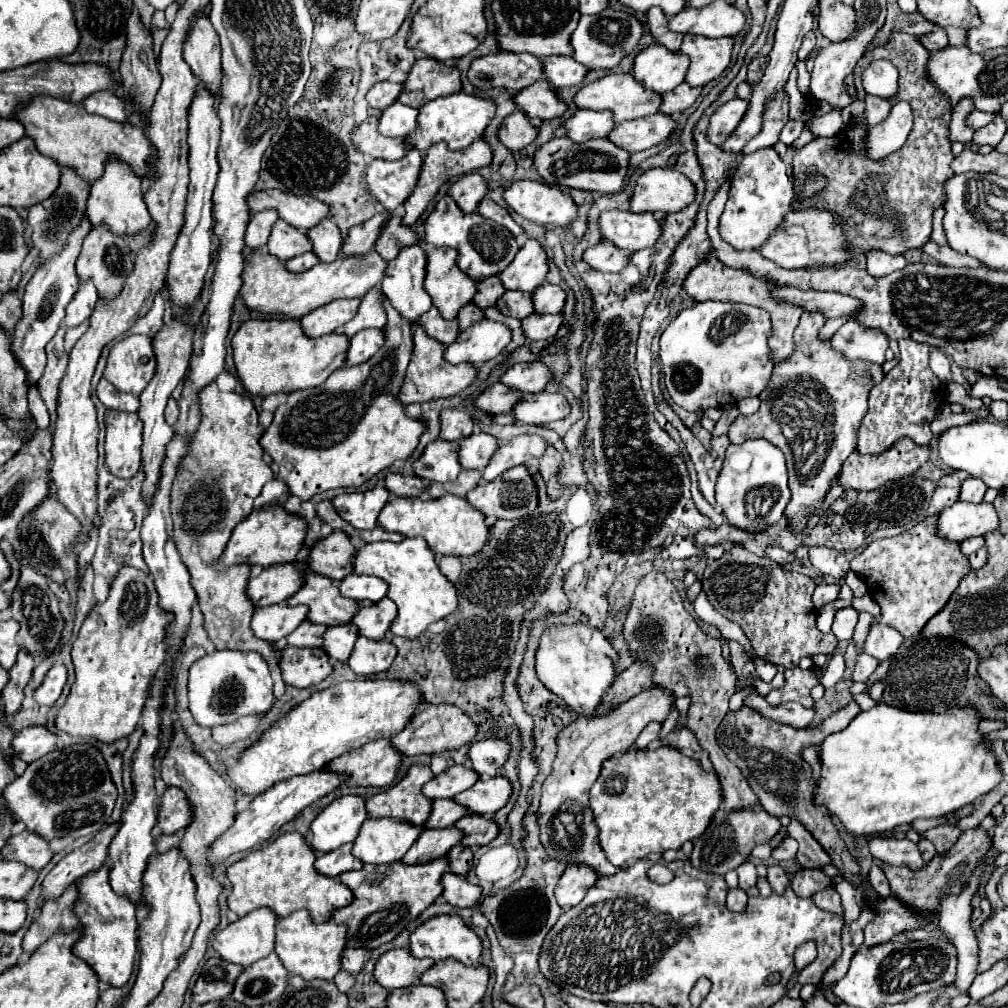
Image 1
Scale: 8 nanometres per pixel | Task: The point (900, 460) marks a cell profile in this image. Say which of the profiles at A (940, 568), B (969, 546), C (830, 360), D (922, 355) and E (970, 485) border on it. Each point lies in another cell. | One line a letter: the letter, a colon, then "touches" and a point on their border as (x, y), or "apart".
A: apart
B: apart
C: touches (843, 463)
D: touches (893, 445)
E: apart

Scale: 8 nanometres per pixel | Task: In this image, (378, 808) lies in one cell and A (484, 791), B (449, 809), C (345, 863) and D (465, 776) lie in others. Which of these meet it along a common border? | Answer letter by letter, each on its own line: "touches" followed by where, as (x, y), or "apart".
A: apart
B: touches (429, 813)
C: apart
D: touches (423, 793)

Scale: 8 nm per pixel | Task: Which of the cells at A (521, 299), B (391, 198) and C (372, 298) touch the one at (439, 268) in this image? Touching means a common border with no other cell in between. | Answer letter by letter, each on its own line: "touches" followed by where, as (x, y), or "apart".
A: apart
B: apart
C: apart

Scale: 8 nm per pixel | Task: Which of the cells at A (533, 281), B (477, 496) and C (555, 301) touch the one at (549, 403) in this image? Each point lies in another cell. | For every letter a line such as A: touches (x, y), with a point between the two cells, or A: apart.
A: apart
B: apart
C: apart

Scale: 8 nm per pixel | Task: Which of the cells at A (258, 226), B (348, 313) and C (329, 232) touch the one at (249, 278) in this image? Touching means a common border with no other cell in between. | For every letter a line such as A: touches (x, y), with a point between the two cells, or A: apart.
A: touches (254, 249)
B: touches (328, 303)
C: touches (328, 262)

